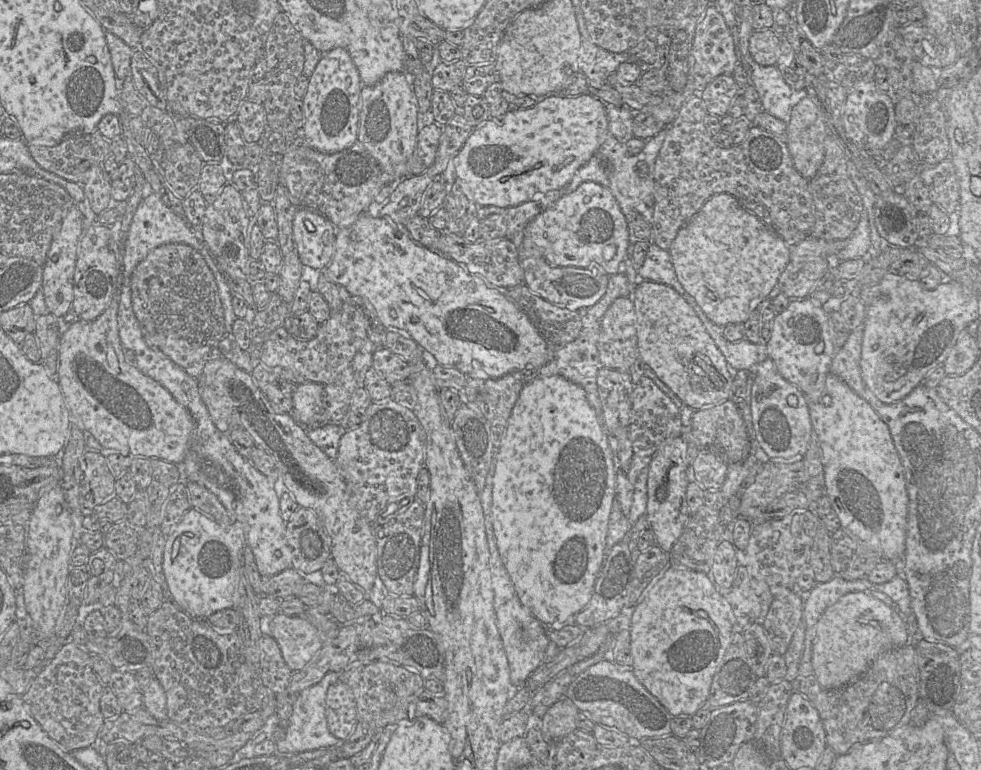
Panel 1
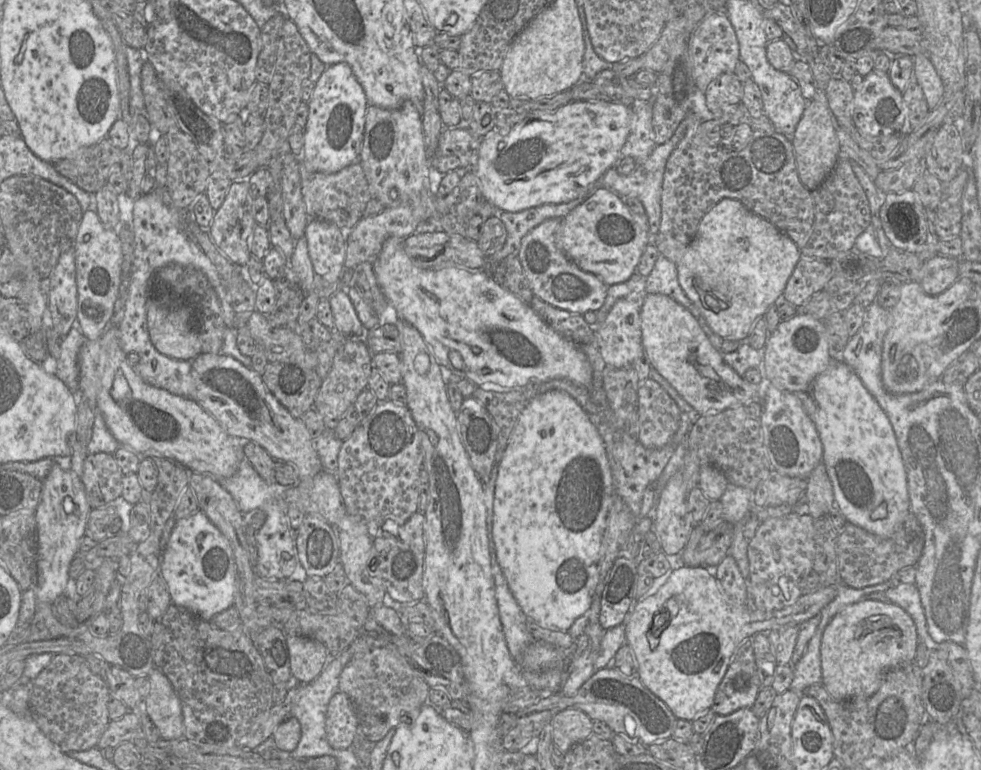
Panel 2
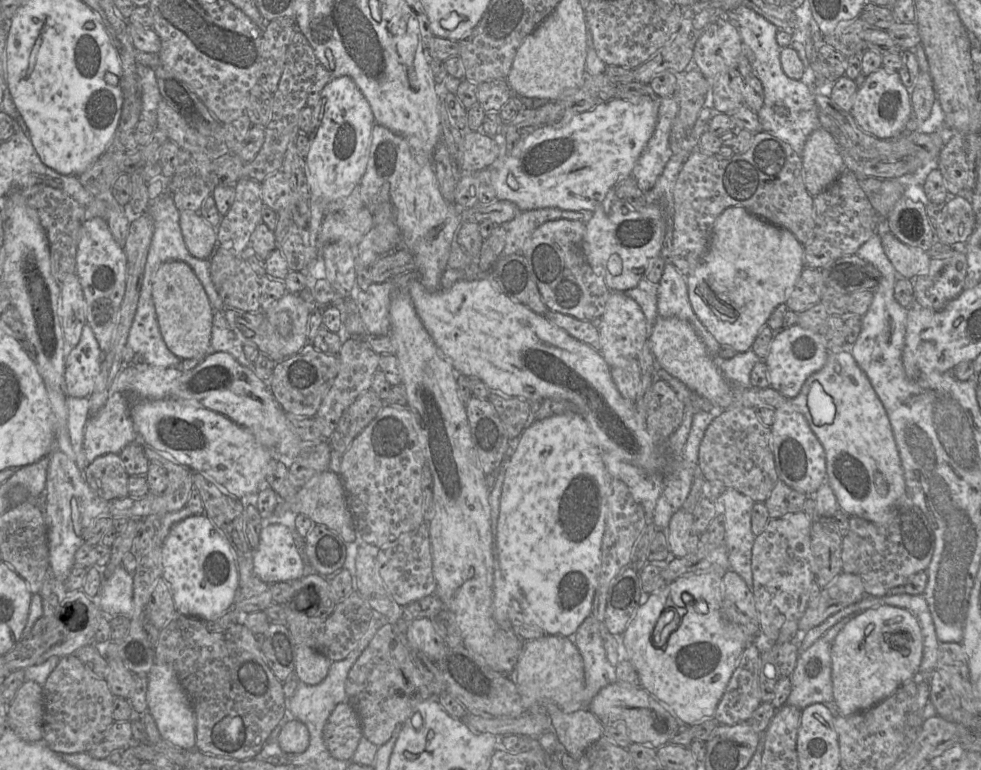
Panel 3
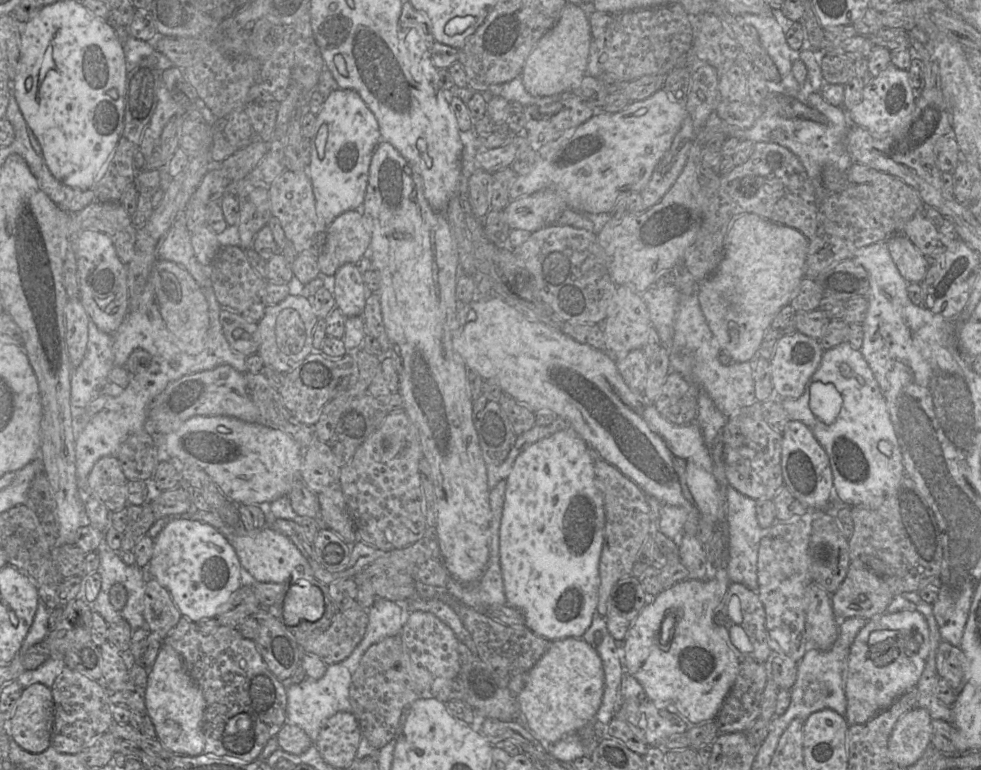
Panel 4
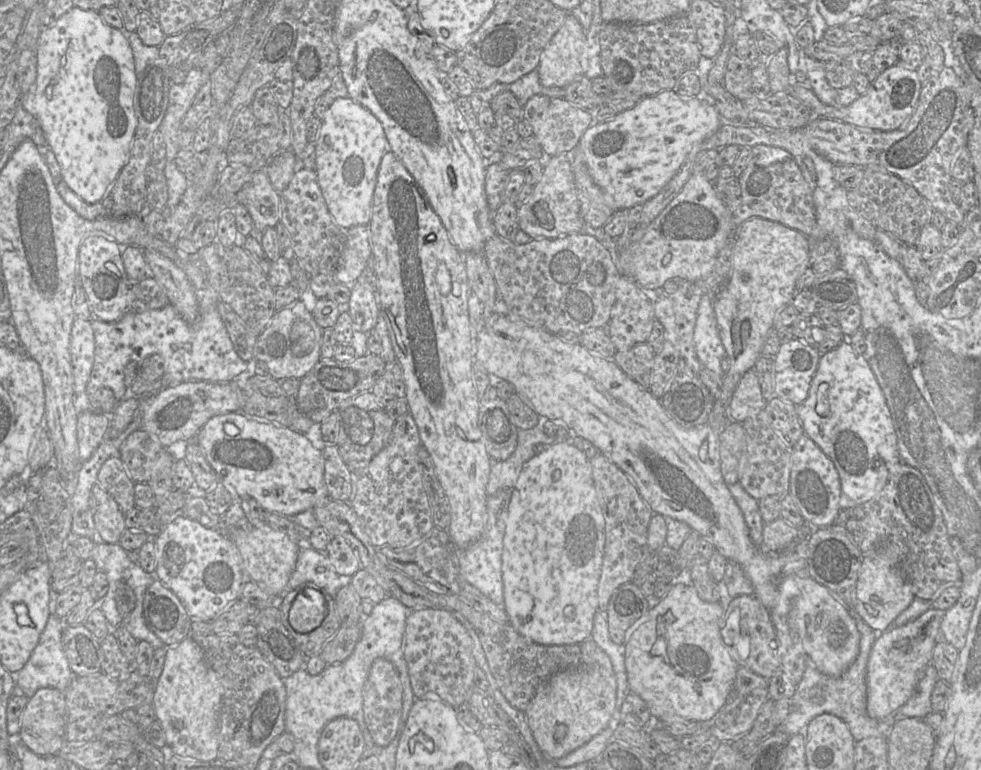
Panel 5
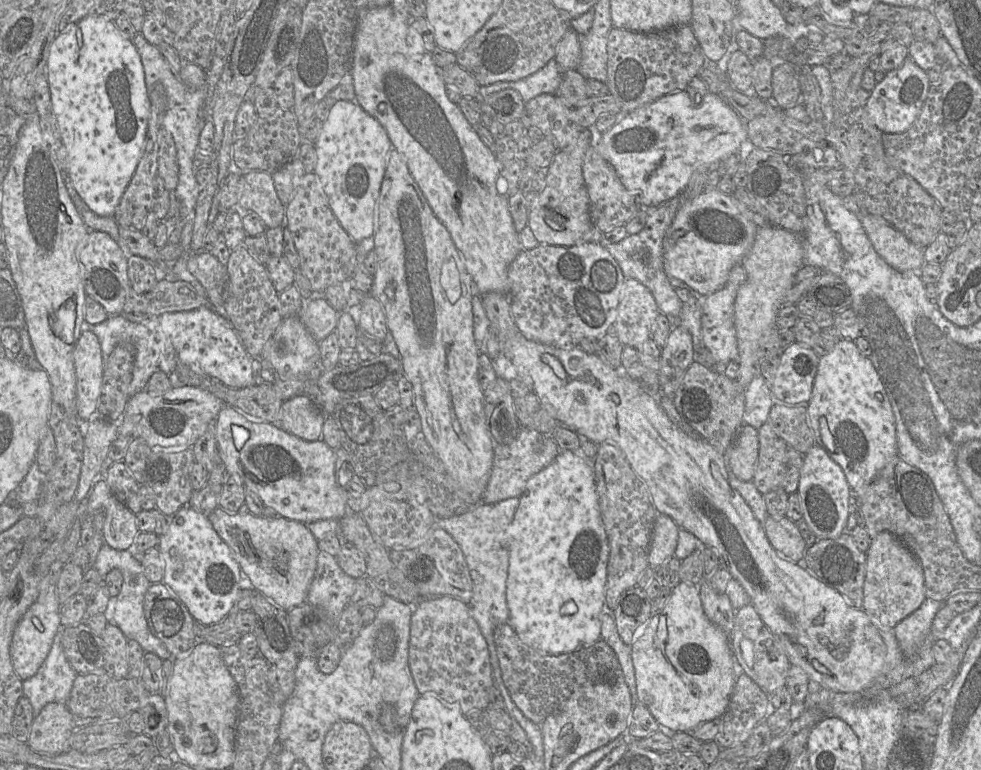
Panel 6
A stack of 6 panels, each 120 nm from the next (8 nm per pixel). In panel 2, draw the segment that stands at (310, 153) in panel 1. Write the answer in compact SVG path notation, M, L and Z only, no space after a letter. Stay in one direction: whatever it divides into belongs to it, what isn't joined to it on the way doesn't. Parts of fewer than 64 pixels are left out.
M300 161L301 193L309 219L320 219L350 231L362 218L367 203L372 199L368 183L359 161L335 173L311 172Z

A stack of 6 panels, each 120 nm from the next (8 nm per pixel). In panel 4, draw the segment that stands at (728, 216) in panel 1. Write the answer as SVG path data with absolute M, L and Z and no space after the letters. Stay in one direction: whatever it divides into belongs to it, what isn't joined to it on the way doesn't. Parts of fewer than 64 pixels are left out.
M743 213L732 222L725 239L724 257L716 272L699 284L697 289L697 298L706 322L722 349L721 351L726 352L735 362L746 362L757 357L757 352L766 330L771 327L772 320L781 308L790 303L800 281L804 277L808 245L809 240L797 229L772 222L758 214Z

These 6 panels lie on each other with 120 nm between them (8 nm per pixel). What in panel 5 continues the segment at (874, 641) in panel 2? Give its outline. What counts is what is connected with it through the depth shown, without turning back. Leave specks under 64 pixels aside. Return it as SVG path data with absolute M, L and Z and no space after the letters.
M930 608L907 624L878 633L871 648L866 674L866 710L870 718L893 716L912 695L925 668L931 663L933 649L945 611Z

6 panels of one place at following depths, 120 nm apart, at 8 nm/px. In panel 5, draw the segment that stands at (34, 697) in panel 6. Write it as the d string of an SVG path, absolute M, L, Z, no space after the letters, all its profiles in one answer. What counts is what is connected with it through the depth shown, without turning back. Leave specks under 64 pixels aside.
M50 615L47 624L41 633L39 642L33 650L25 666L13 674L16 685L23 693L31 698L41 688L55 688L64 692L75 674L72 672L62 645L63 622L55 615Z

